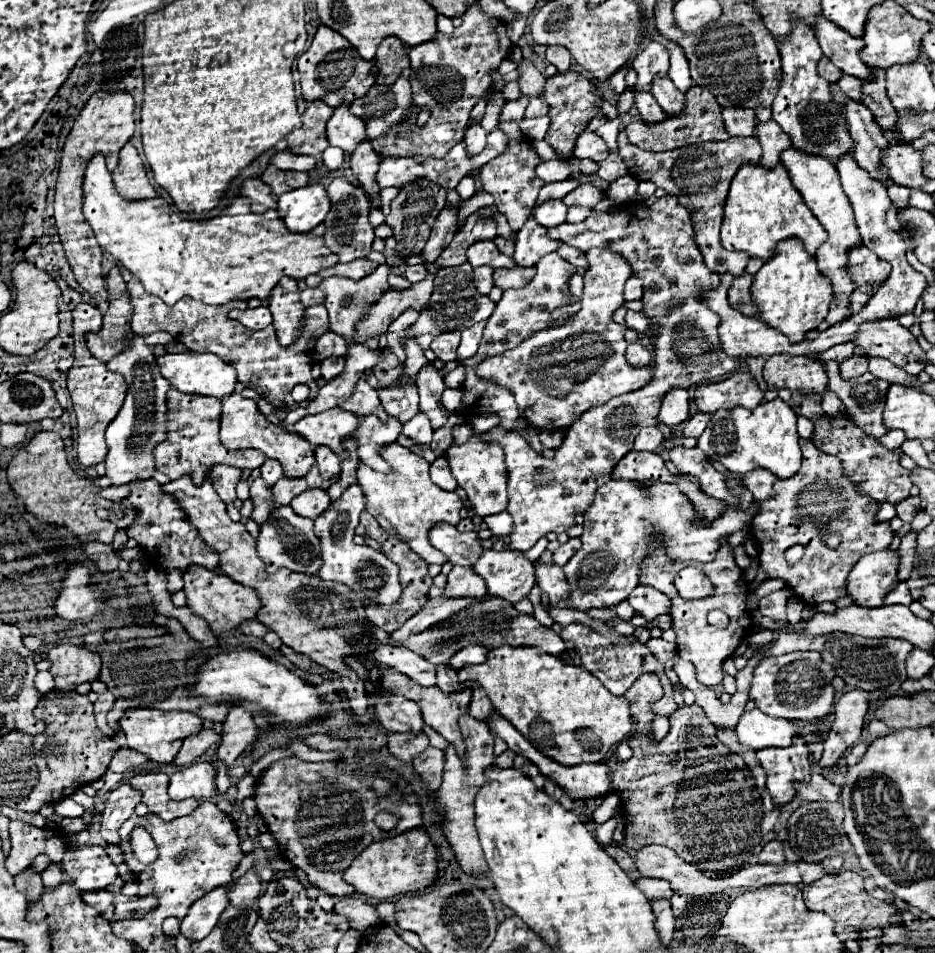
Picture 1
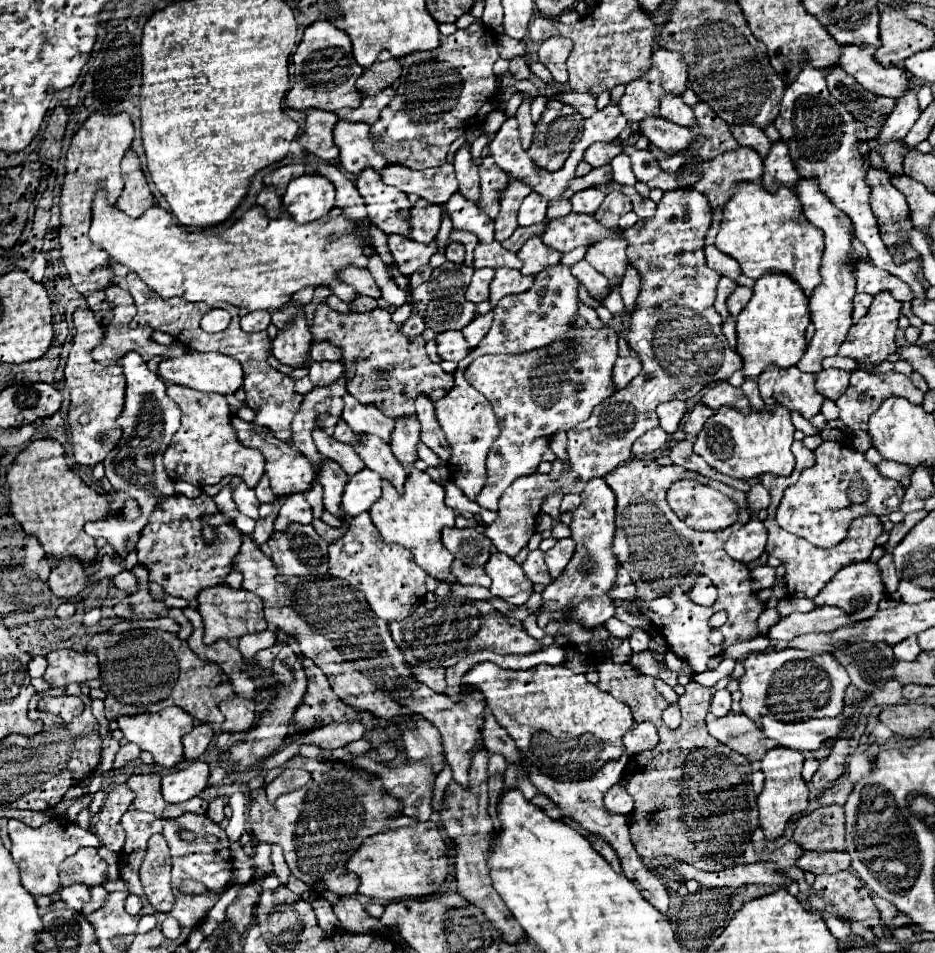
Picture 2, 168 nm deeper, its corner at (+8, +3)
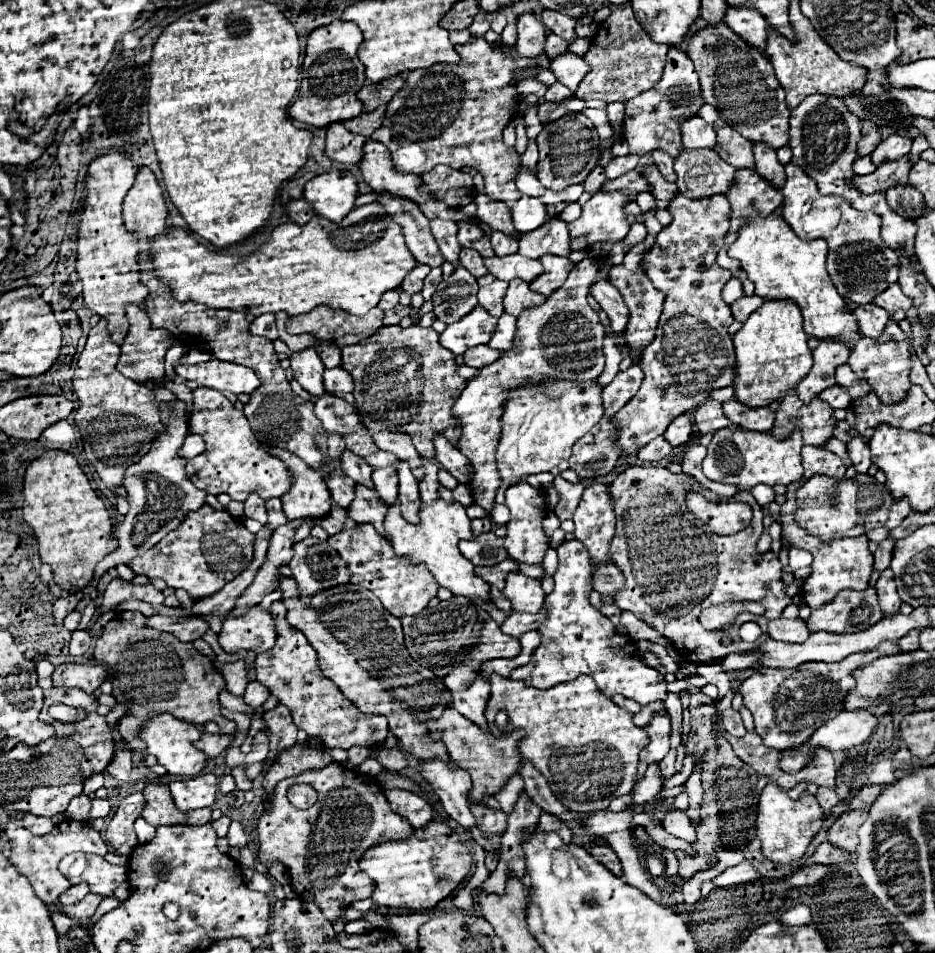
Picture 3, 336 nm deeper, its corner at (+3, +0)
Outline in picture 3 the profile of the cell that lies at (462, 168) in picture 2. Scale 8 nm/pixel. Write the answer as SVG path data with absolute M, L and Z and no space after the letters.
M475 195L475 203L477 203L479 221L487 223L493 231L501 231L505 235L515 235L517 239L521 237L521 233L513 227L509 207L505 203L495 203L487 195Z

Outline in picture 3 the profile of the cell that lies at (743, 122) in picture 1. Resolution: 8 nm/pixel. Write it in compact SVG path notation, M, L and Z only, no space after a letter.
M755 143L753 147L755 151L755 165L757 165L757 173L769 181L773 187L781 189L785 185L785 171L783 165L777 161L777 155L771 147L765 147L763 143Z

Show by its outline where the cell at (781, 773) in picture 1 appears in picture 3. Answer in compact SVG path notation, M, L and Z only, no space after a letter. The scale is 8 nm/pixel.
M775 781L767 783L759 799L755 831L757 837L761 839L761 851L769 861L789 865L801 859L807 853L807 847L813 841L813 837L819 833L821 825L823 825L823 811L811 793L805 791L801 799L793 801L785 791L781 791L781 787L777 787Z

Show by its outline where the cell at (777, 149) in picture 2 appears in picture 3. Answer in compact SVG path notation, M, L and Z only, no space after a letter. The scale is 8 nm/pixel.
M789 163L785 165L785 173L787 173L787 183L783 187L783 209L781 215L783 219L789 223L789 227L801 237L801 239L825 239L829 245L829 255L827 255L827 271L833 279L833 285L837 287L839 295L855 305L867 305L871 303L881 291L885 291L887 287L891 287L893 283L897 283L899 279L899 255L887 247L887 243L883 243L881 239L881 217L877 213L861 213L857 209L853 209L853 205L837 195L821 195L817 189L815 179L811 179L805 171L801 171L801 167Z

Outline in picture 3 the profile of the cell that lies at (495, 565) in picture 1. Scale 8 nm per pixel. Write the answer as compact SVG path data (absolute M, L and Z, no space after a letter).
M523 573L507 575L507 583L505 583L503 593L511 601L513 611L537 613L537 611L541 611L543 601L545 601L545 593L541 589L541 583L523 575Z

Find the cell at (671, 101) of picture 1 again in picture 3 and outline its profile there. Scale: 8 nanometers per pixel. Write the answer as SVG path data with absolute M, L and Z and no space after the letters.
M691 117L681 123L683 147L685 149L715 149L717 135L711 125L707 125L701 117Z

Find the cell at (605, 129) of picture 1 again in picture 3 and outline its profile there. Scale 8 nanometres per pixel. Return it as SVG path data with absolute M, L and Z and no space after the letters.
M639 193L637 195L637 205L641 209L641 215L645 215L647 211L657 211L657 205L655 205L655 197L651 193Z

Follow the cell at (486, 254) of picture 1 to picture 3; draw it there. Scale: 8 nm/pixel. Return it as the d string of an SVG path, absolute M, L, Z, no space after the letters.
M519 253L507 255L507 257L491 257L485 259L485 267L489 273L501 281L511 281L515 277L523 279L525 283L535 281L543 273L543 265L535 259L523 257Z

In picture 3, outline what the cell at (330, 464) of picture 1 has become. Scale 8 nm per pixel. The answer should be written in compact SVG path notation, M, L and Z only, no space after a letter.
M357 485L355 487L355 495L357 495L357 499L353 501L353 507L349 507L347 517L355 519L357 523L371 523L377 529L377 533L385 535L385 539L387 539L383 521L387 517L387 509L389 507L381 501L377 491L373 491L373 489Z

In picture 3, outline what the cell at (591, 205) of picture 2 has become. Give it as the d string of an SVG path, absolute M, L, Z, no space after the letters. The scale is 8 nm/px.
M599 191L581 211L581 217L569 223L571 239L585 237L587 247L599 243L617 243L625 239L631 223L627 221L625 205L631 201L623 191Z

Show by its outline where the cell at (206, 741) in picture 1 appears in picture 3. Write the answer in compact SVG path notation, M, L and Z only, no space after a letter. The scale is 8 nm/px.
M203 733L203 737L197 741L197 749L205 751L205 755L209 755L209 759L221 755L233 741L233 735L209 735L209 733Z

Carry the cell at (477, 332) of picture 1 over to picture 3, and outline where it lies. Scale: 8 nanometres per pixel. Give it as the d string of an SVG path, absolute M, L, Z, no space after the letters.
M503 313L499 317L497 331L493 333L493 339L489 341L489 347L499 349L499 351L509 351L515 341L515 323L517 323L517 319L513 315Z

